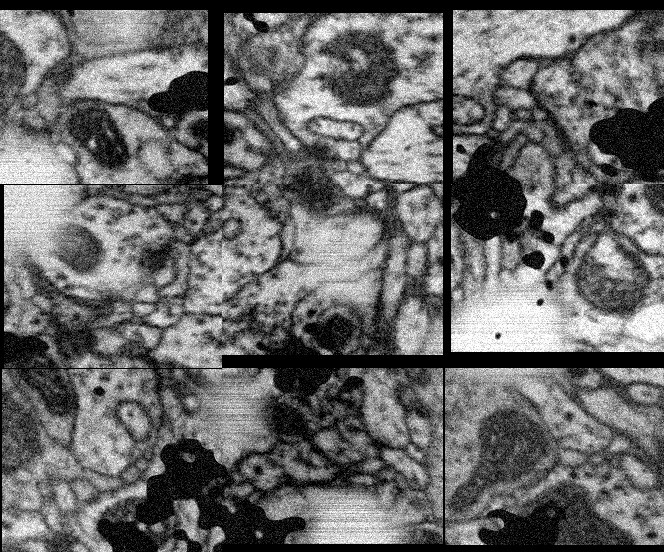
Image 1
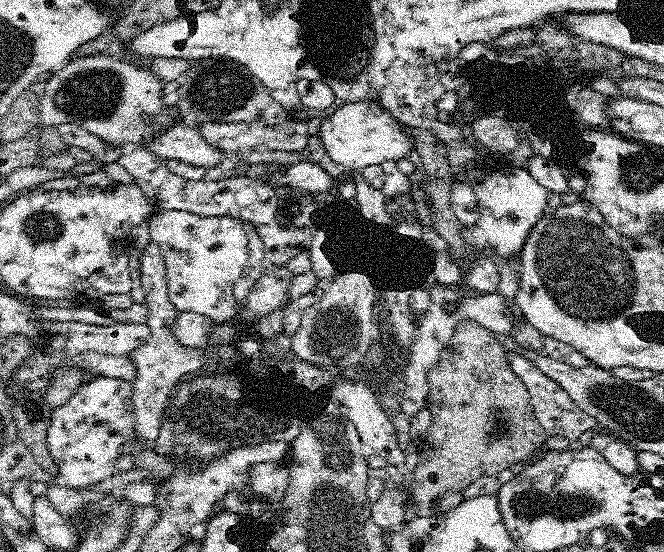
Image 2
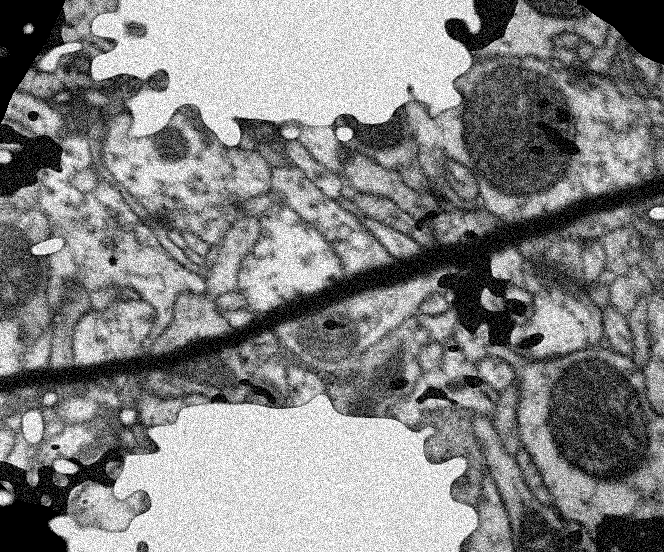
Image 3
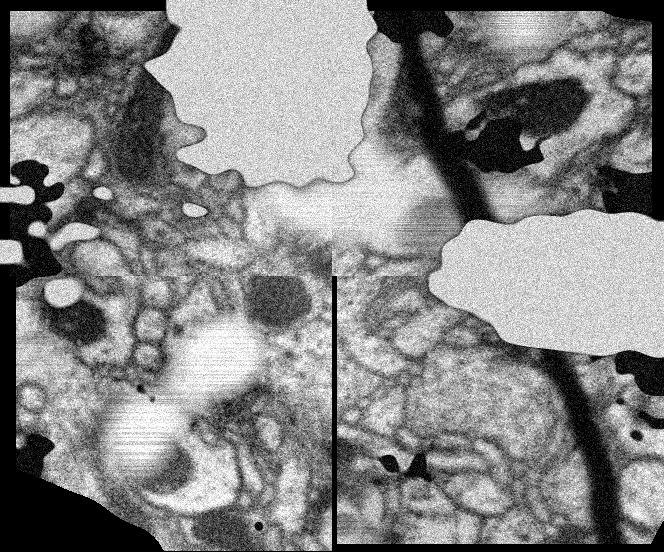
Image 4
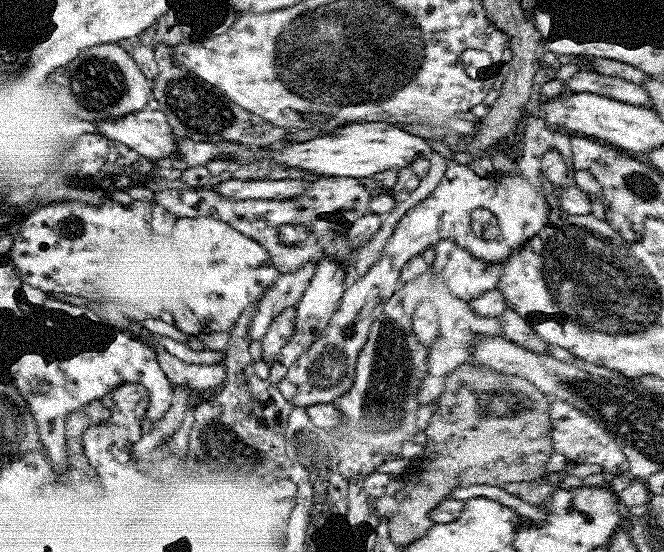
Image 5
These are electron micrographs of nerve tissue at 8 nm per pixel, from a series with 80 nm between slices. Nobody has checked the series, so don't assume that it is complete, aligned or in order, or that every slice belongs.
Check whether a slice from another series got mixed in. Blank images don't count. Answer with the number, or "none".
4

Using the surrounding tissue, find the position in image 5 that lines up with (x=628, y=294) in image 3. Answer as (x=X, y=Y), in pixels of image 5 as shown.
(x=555, y=156)

